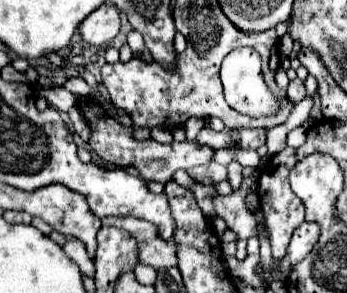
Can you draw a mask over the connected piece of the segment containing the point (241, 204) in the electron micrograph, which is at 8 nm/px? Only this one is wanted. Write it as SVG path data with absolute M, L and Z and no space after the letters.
M257 169L253 175L243 177L243 183L237 191L231 195L215 195L215 211L219 217L225 219L227 227L237 235L237 239L249 239L255 235L255 217L247 209L247 195L251 187L257 187L257 179L261 175L261 169Z

